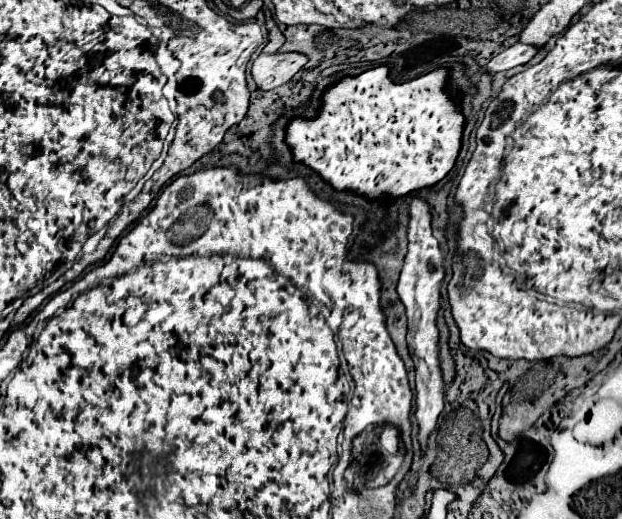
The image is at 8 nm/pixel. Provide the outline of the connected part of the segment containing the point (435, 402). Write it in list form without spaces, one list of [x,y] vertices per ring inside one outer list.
[[[413,200],[411,204],[411,222],[409,222],[409,252],[405,256],[405,266],[397,284],[397,292],[401,302],[407,308],[409,318],[409,334],[407,344],[413,354],[415,370],[417,370],[417,398],[415,398],[415,418],[419,424],[419,446],[425,452],[429,436],[437,430],[439,416],[445,406],[443,380],[439,372],[437,358],[437,340],[439,330],[435,326],[437,310],[439,310],[439,284],[443,280],[443,254],[439,250],[439,242],[431,234],[431,214],[429,206],[423,200]]]

